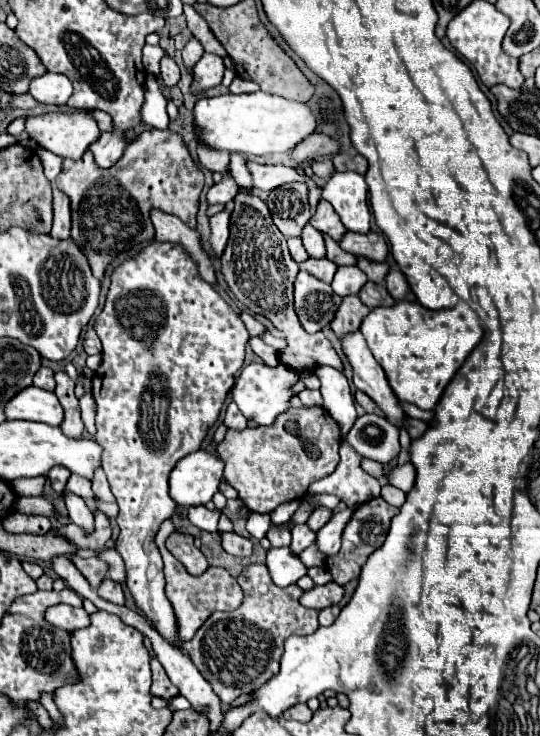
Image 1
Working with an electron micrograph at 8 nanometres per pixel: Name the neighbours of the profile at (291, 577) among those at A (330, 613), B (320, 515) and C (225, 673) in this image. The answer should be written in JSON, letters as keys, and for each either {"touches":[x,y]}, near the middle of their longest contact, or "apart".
{"A":"apart","B":"apart","C":{"touches":[273,580]}}

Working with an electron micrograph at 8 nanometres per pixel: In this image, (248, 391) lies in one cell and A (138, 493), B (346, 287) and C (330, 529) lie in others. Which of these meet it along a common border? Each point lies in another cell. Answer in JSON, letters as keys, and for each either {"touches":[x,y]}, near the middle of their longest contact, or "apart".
{"A":{"touches":[234,378]},"B":"apart","C":"apart"}

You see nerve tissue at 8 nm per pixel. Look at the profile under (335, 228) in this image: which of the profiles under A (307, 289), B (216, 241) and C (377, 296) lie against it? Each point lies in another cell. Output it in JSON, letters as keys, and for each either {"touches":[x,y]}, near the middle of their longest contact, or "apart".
{"A":"apart","B":"apart","C":"apart"}

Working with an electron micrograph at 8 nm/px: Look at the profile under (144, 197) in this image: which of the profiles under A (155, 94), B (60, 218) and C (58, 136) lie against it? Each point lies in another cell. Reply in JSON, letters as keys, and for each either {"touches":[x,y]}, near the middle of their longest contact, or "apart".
{"A":{"touches":[159,129]},"B":{"touches":[69,207]},"C":{"touches":[74,158]}}

